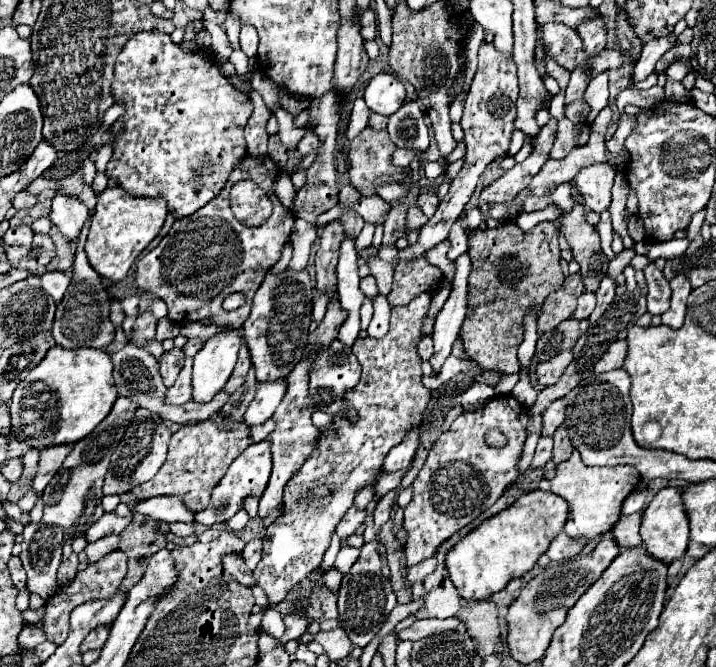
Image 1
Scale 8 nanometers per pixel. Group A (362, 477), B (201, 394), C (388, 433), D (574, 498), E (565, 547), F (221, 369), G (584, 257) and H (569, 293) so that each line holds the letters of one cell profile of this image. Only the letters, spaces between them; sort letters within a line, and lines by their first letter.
A C
B F
D
E
G
H

